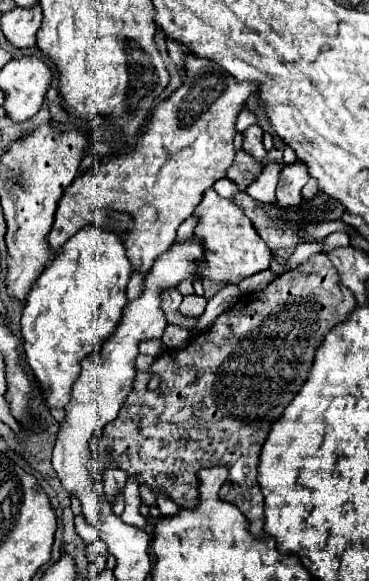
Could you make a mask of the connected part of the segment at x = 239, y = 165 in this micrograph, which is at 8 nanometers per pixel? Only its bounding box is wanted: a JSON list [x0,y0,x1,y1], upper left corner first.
[227,150,261,190]

